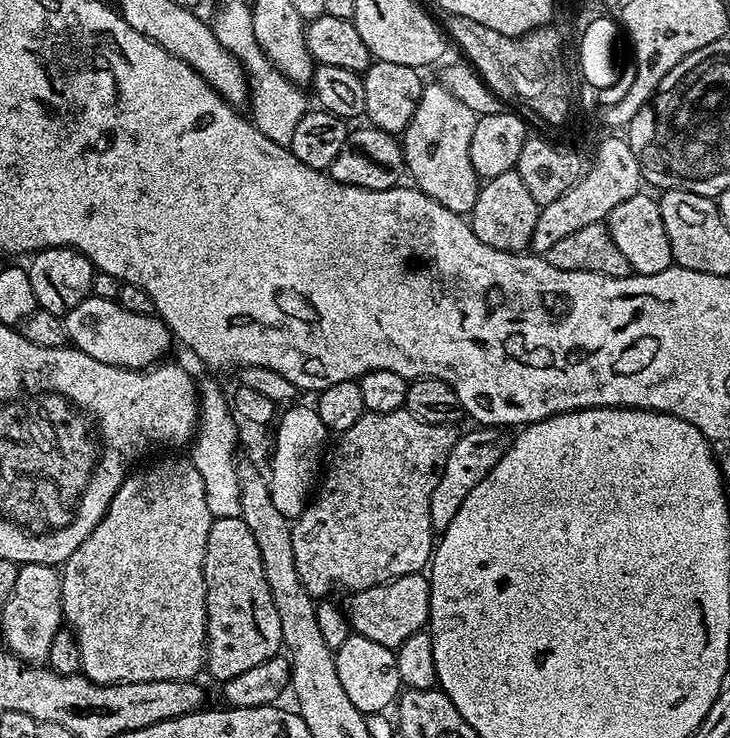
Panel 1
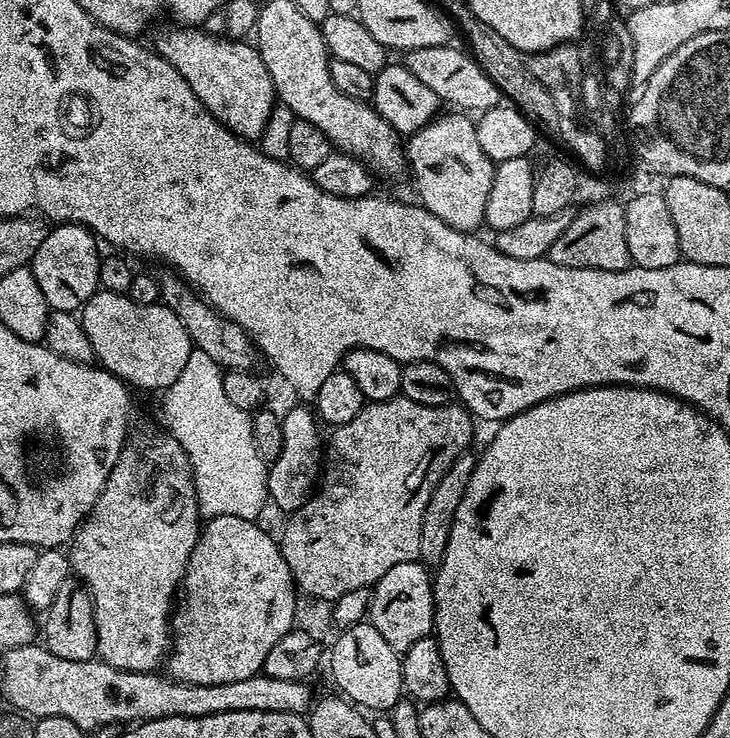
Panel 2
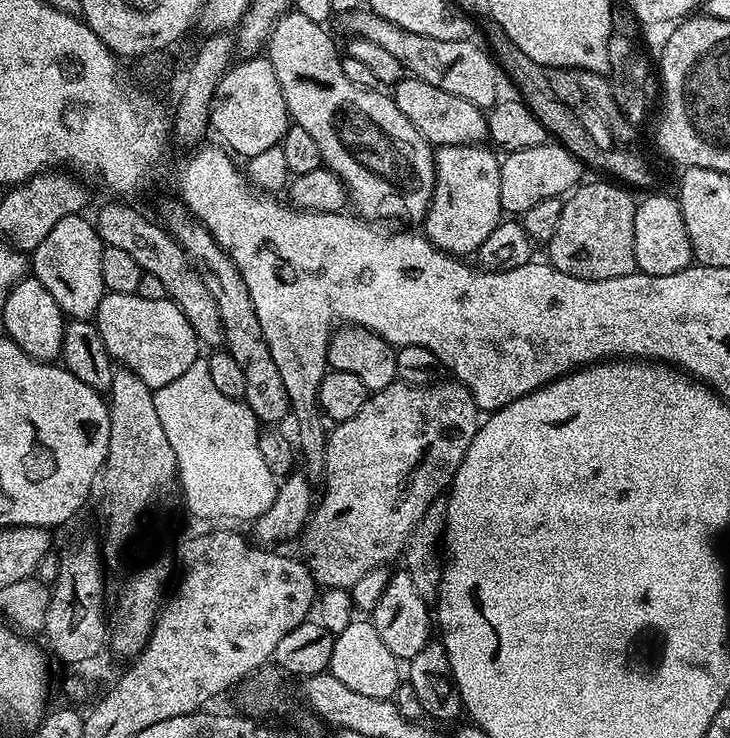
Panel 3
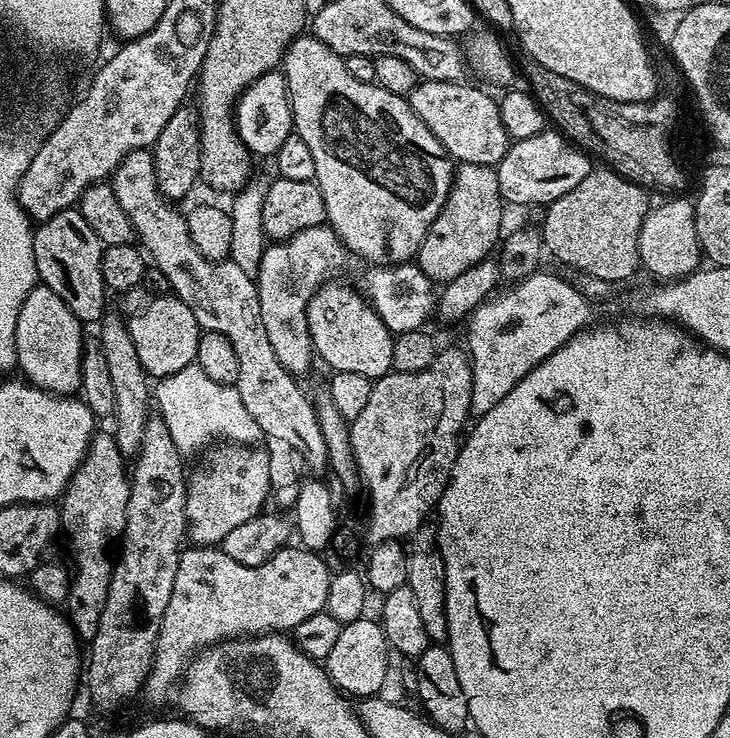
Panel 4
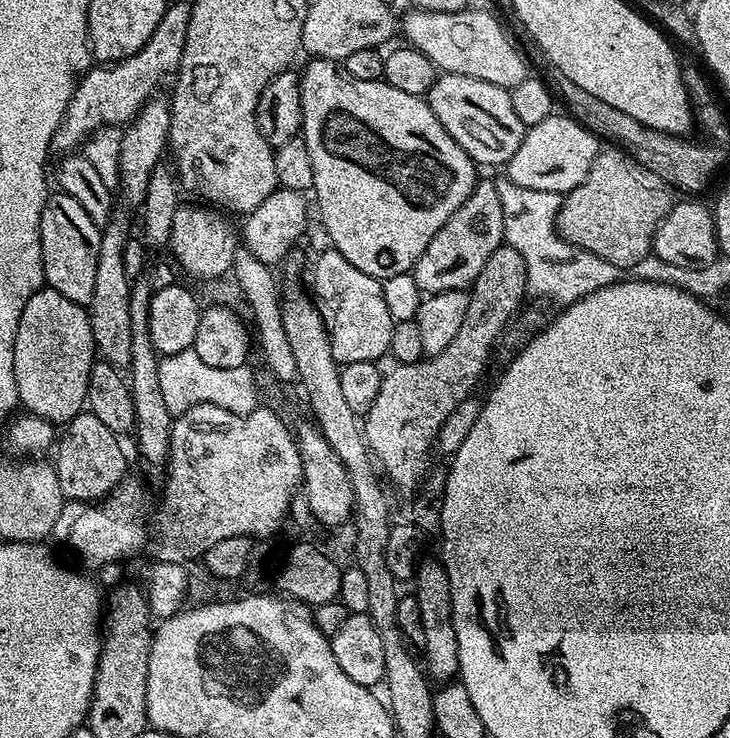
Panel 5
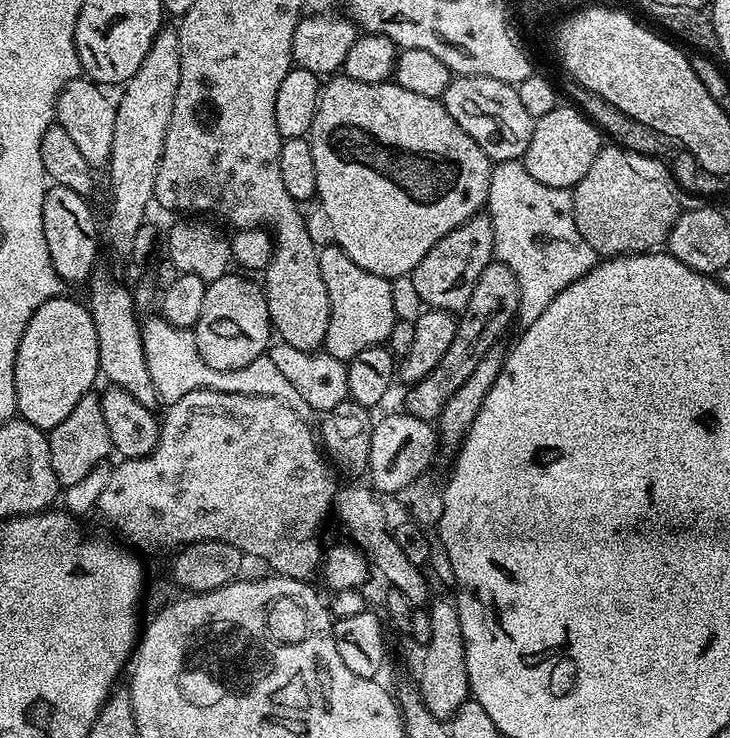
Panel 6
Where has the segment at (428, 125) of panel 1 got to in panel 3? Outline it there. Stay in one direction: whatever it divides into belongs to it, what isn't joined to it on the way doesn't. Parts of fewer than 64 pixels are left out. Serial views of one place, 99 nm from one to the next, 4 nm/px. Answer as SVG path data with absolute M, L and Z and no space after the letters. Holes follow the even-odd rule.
M445 144L435 149L434 194L422 221L422 232L449 256L468 258L471 252L479 253L482 242L502 222L502 178L495 154L491 147L479 144Z

